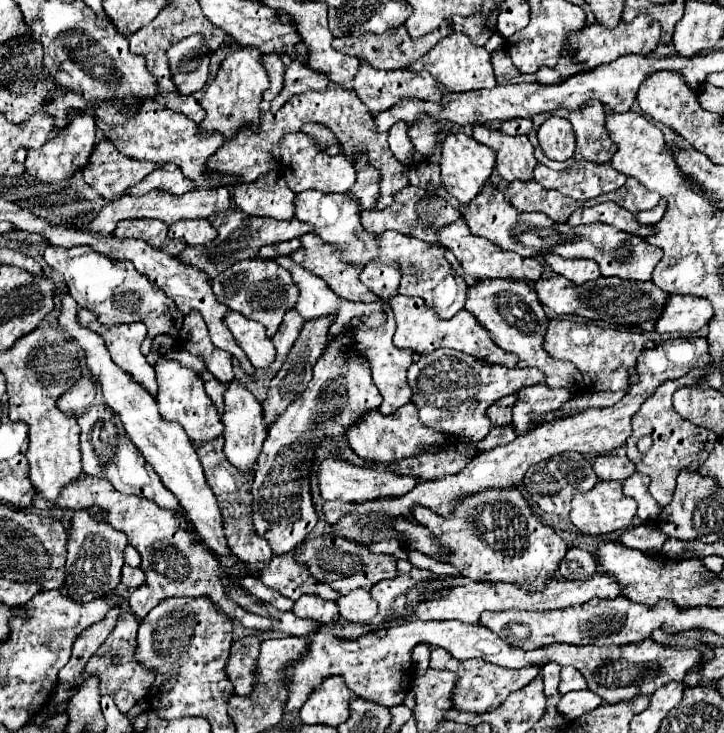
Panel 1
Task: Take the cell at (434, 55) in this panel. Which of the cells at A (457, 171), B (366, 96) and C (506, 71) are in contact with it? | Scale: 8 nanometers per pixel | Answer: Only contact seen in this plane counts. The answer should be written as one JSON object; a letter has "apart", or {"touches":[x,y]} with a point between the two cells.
{"A":"apart","B":{"touches":[430,74]},"C":{"touches":[493,68]}}

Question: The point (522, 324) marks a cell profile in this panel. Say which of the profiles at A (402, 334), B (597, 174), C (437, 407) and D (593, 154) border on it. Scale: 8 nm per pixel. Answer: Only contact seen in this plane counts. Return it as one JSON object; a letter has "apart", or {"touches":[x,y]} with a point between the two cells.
{"A":{"touches":[491,336]},"B":"apart","C":{"touches":[536,368]},"D":"apart"}

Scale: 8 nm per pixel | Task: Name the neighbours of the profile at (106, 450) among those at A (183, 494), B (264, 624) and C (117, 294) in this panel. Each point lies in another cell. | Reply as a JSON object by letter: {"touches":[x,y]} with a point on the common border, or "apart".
{"A":{"touches":[151,467]},"B":{"touches":[132,493]},"C":"apart"}

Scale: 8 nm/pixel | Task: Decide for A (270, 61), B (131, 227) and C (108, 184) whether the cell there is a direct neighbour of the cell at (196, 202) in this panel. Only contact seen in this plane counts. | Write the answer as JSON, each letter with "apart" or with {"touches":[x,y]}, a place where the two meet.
{"A":"apart","B":{"touches":[139,218]},"C":{"touches":[117,197]}}

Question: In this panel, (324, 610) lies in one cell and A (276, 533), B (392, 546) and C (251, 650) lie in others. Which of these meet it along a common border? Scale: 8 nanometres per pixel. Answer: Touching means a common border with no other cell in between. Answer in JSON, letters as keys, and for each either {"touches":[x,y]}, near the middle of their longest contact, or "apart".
{"A":"apart","B":"apart","C":"apart"}

